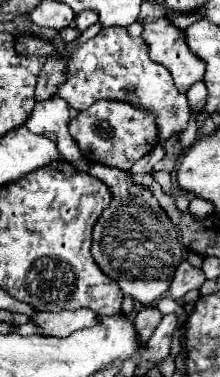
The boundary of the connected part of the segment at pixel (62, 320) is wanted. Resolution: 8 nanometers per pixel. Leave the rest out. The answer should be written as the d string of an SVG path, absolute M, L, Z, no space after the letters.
M76 309L76 311L60 311L60 313L36 313L32 321L42 327L44 335L68 337L70 333L78 329L96 325L100 317L98 313L92 313L90 309Z

